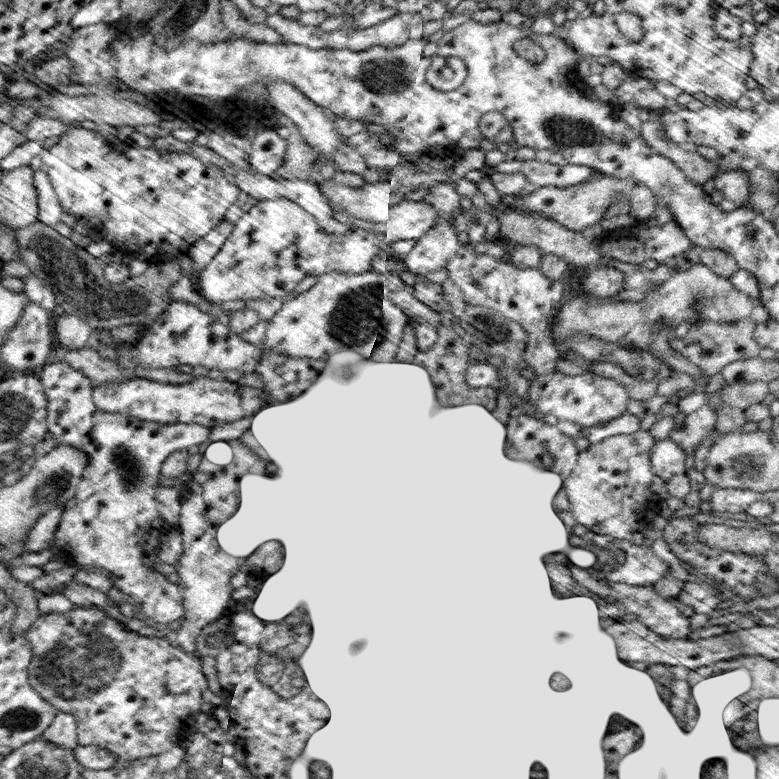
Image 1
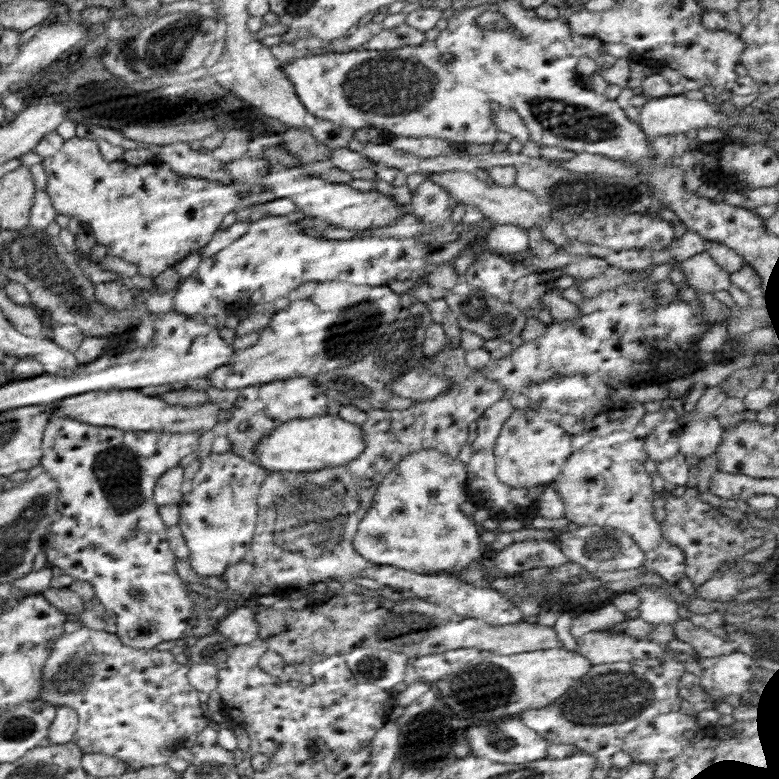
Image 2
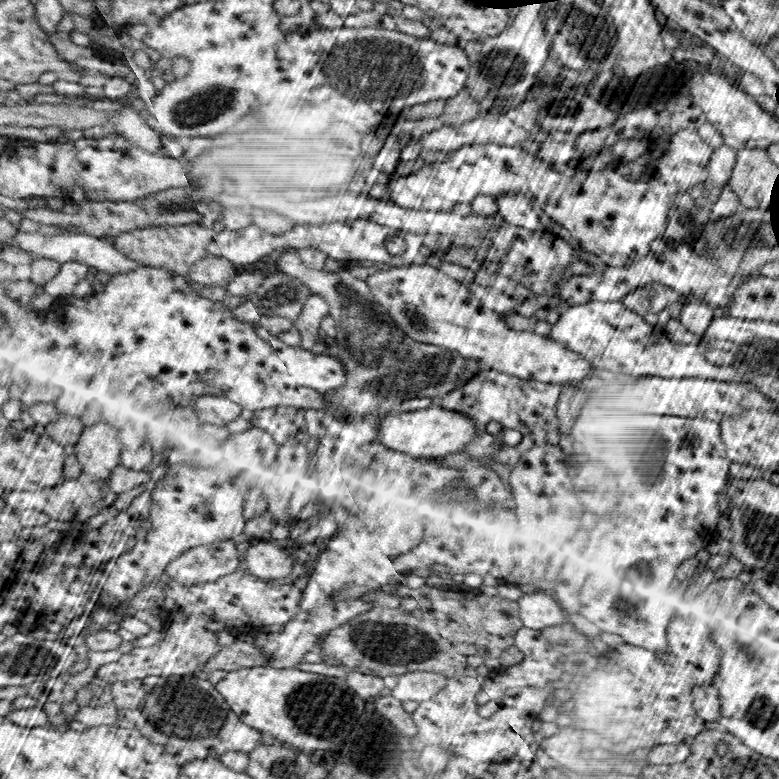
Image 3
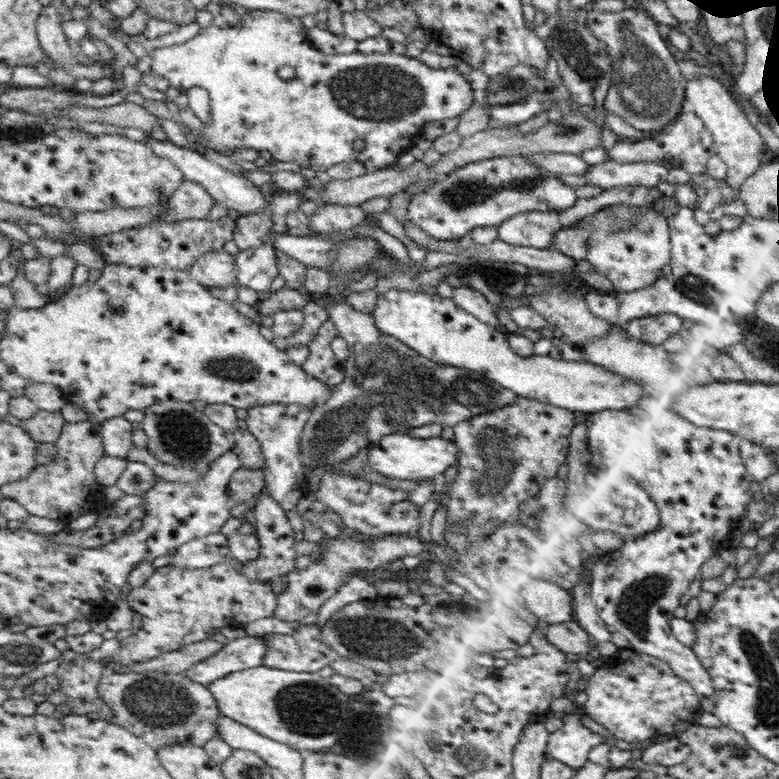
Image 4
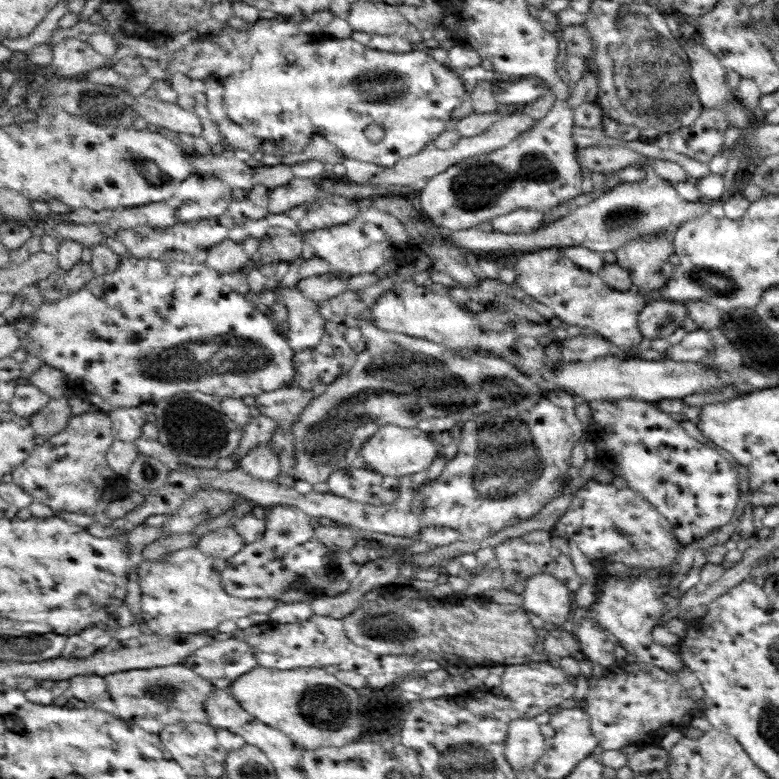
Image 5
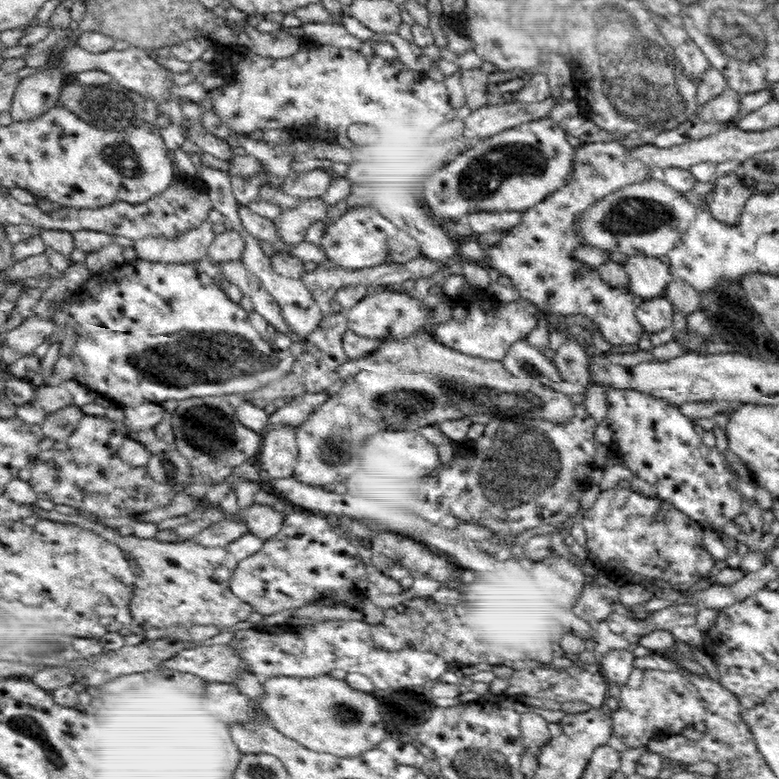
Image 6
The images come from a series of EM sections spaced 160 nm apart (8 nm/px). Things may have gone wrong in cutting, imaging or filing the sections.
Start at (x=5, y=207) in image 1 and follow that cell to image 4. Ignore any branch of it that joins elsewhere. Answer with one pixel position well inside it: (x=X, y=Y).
(x=771, y=193)

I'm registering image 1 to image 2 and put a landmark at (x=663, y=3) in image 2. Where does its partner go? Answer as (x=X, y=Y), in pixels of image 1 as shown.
(x=660, y=14)

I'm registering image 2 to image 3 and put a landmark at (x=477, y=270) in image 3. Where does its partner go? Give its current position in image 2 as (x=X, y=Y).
(x=286, y=285)

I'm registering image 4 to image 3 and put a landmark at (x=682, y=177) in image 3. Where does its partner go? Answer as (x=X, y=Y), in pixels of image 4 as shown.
(x=690, y=201)

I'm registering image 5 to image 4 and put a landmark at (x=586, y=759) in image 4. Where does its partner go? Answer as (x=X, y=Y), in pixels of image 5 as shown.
(x=579, y=768)

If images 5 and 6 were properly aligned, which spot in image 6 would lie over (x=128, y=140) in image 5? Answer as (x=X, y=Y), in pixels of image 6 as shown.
(x=117, y=139)

